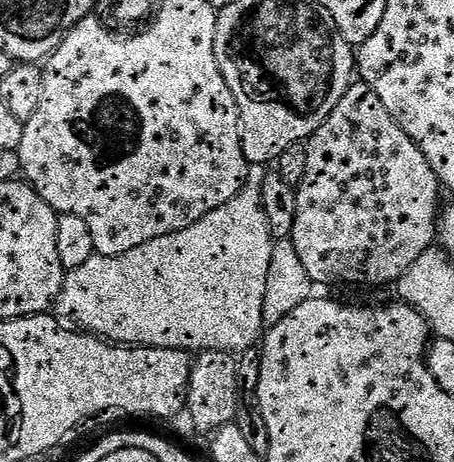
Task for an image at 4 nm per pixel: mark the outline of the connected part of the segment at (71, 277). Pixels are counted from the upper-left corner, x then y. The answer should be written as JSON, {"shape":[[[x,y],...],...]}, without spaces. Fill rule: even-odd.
{"shape":[[[255,178],[248,179],[243,189],[235,195],[225,206],[209,212],[207,216],[191,224],[181,232],[174,232],[169,236],[149,242],[137,250],[129,250],[124,256],[100,256],[98,254],[89,258],[85,266],[70,269],[64,275],[63,289],[57,301],[58,315],[64,321],[70,322],[76,329],[84,333],[98,336],[115,346],[138,346],[140,348],[180,348],[188,354],[200,352],[229,352],[242,354],[256,347],[257,341],[264,335],[263,307],[265,306],[265,288],[269,278],[269,262],[273,258],[276,241],[272,239],[269,222],[266,220],[265,210],[262,206],[262,190],[260,181]]]}

